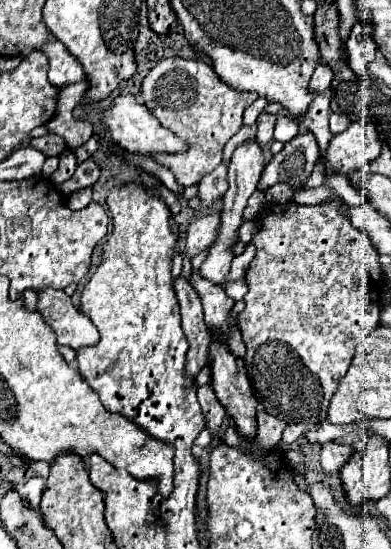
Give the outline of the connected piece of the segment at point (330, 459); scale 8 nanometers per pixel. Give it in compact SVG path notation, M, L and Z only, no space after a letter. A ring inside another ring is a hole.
M323 446L321 448L321 468L325 474L339 472L343 464L349 460L351 448L347 446Z

